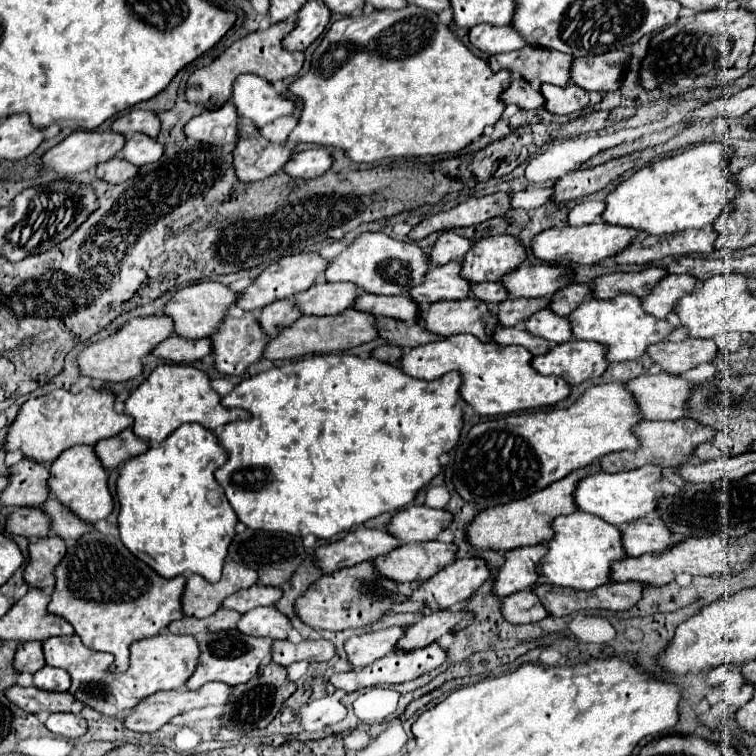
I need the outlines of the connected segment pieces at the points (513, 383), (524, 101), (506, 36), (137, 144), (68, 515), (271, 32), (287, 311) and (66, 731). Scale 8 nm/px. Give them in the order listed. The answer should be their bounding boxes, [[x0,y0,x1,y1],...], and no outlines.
[[401,335,571,415],[501,79,545,109],[469,23,525,55],[117,133,163,167],[41,497,95,539],[185,19,305,103],[259,299,303,337],[45,713,87,739]]

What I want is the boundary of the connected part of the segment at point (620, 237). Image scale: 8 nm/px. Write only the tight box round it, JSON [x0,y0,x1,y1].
[533,221,641,263]

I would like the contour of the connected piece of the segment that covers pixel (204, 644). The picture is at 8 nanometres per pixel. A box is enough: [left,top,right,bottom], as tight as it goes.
[187,629,273,689]

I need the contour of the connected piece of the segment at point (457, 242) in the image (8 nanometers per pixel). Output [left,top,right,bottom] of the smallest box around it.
[429,231,473,265]

